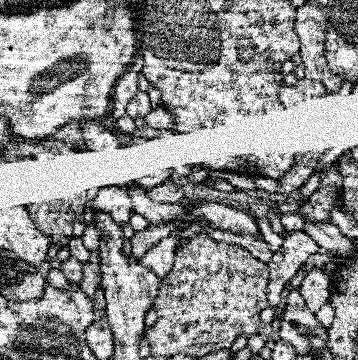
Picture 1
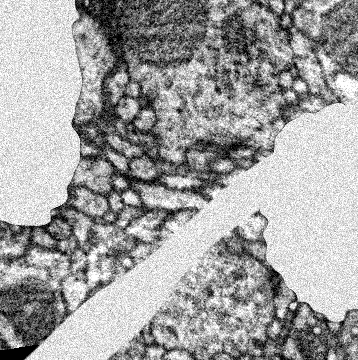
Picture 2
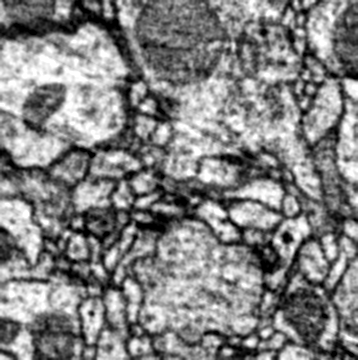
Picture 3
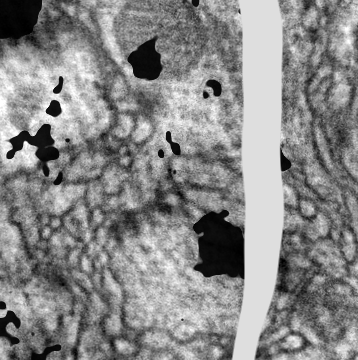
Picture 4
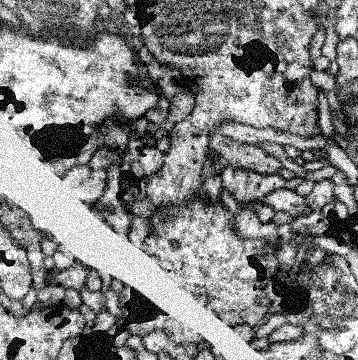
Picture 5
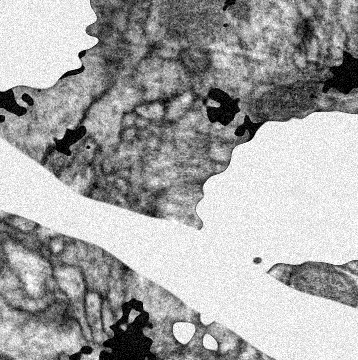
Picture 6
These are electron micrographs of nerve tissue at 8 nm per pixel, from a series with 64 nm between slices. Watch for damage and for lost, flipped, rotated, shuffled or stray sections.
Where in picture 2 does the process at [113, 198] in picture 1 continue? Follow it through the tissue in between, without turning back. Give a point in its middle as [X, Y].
[94, 173]

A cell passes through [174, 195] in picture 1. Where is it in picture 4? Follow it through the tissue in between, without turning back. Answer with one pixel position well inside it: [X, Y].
[113, 179]

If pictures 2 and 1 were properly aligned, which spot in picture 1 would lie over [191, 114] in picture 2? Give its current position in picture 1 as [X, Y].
[208, 116]

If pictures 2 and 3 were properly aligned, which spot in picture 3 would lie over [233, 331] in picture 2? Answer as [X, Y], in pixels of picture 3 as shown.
[225, 309]

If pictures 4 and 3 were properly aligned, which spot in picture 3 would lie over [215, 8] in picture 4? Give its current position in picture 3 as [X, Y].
[232, 9]

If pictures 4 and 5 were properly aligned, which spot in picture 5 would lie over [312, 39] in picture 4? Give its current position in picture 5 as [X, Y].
[311, 20]

